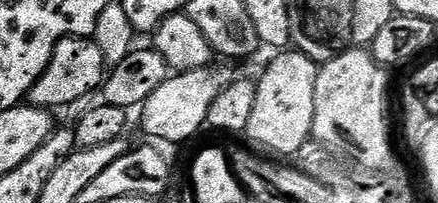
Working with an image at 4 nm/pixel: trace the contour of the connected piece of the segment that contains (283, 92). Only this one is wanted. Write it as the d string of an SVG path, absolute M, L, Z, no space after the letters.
M285 49L265 67L261 80L256 80L255 109L251 109L247 135L250 135L261 147L269 151L278 151L281 155L296 156L304 142L313 134L315 121L315 81L317 80L318 64L296 49Z

